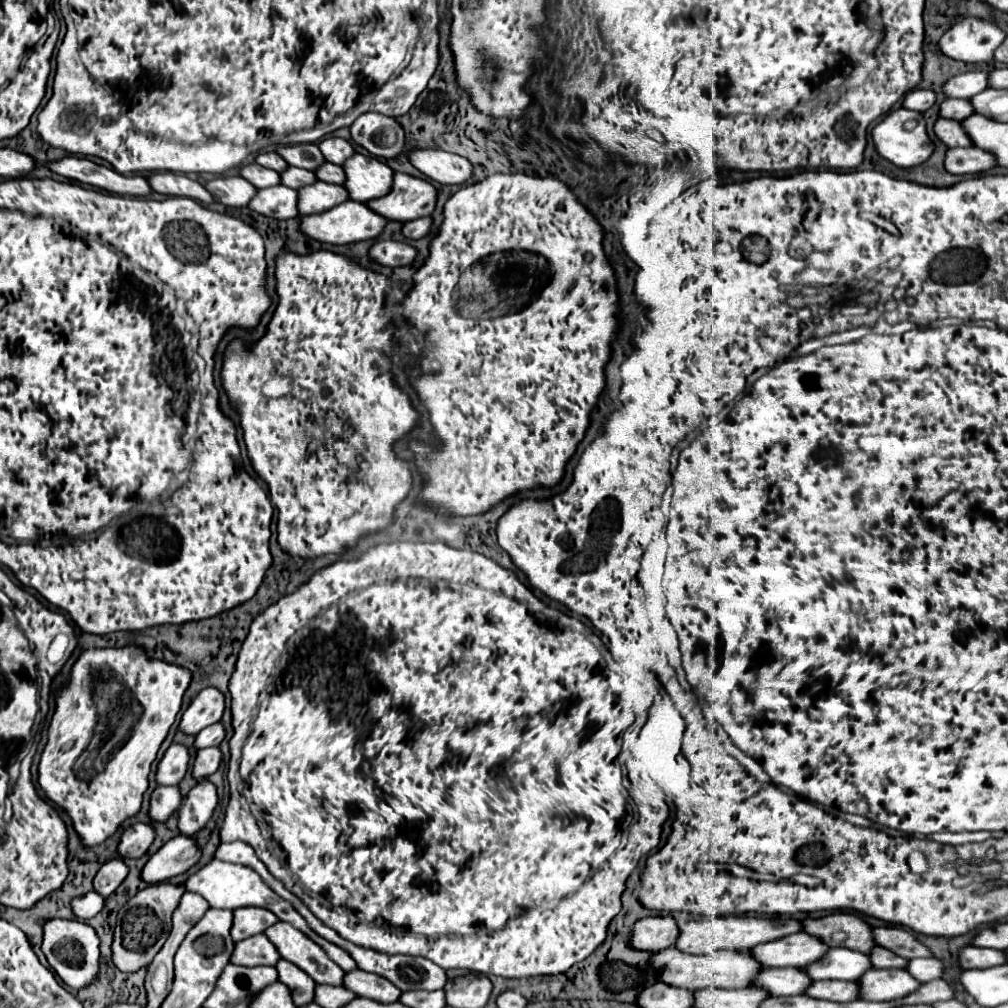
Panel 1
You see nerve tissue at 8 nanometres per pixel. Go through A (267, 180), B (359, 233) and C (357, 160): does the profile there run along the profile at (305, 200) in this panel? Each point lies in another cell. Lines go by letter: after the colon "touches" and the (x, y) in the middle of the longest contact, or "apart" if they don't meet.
A: apart
B: touches (326, 210)
C: touches (347, 191)

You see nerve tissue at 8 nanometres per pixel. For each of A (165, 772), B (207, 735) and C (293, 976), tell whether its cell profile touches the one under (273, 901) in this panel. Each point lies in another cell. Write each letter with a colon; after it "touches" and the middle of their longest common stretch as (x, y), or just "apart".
A: apart
B: apart
C: apart

